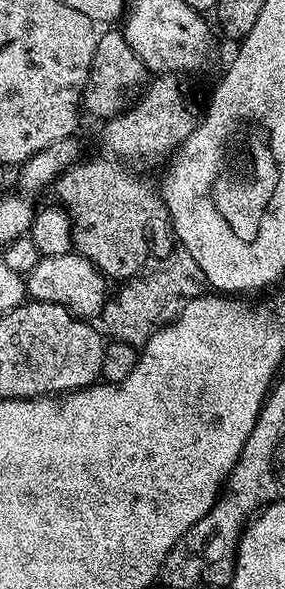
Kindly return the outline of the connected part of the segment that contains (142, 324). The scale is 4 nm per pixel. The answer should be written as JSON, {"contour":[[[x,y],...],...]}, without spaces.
{"contour":[[[182,250],[176,252],[176,256],[164,268],[159,268],[156,272],[148,271],[126,281],[120,287],[123,289],[116,296],[114,293],[103,305],[102,327],[111,340],[142,346],[157,329],[176,320],[190,300],[204,295],[208,282],[205,274],[201,274],[201,266],[193,262],[188,252]]]}

